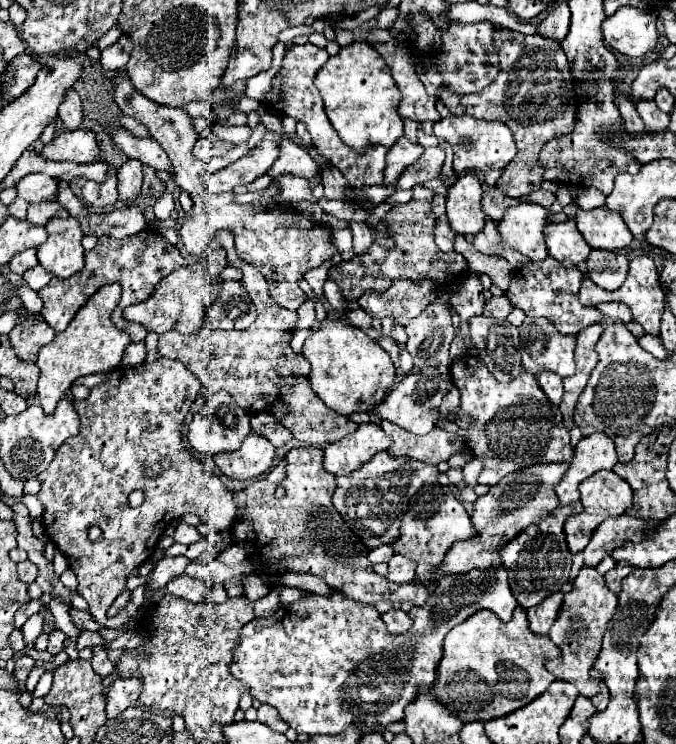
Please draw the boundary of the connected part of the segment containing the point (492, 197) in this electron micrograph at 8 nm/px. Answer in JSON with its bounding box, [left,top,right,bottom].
[482,186,518,220]

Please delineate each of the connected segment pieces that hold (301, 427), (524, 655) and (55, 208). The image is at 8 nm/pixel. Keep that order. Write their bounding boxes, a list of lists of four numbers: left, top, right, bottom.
[[158,266,358,444],[434,606,560,722],[28,200,60,226]]

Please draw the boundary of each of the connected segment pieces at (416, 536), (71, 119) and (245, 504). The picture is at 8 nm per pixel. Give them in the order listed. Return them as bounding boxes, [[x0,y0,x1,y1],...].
[[392,484,476,578],[58,90,84,130],[232,448,424,606]]

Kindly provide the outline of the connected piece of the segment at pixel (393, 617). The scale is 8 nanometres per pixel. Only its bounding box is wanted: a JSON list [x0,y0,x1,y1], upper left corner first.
[384,610,412,634]

